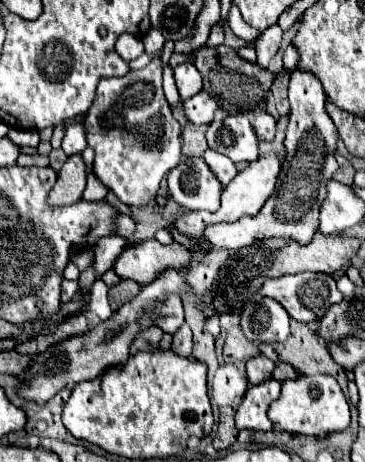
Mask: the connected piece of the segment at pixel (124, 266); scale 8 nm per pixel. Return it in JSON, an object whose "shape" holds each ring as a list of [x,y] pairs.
{"shape":[[[151,238],[131,248],[125,248],[115,260],[113,270],[121,278],[129,278],[139,282],[141,286],[147,286],[167,268],[187,268],[189,262],[191,252],[185,246],[177,242],[163,246],[155,238]]]}

